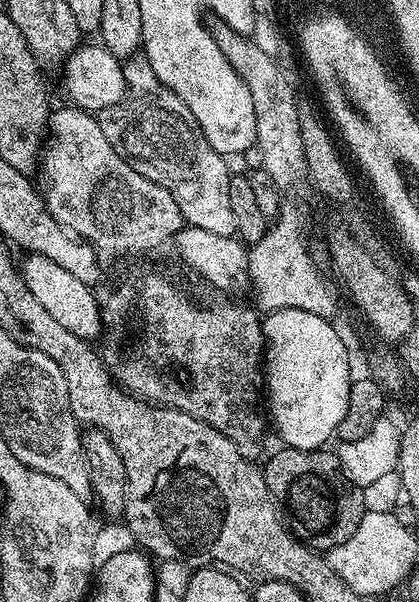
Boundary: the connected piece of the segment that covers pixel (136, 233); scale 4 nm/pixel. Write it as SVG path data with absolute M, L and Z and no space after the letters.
M65 105L59 109L51 110L50 122L48 124L48 147L50 143L50 152L43 154L40 159L40 172L42 171L42 183L46 186L44 189L44 198L46 206L50 208L52 217L61 227L69 229L73 234L83 238L87 243L91 244L99 256L105 255L142 255L145 251L150 251L153 247L158 247L161 243L169 244L174 236L182 230L184 220L180 211L180 205L176 205L176 201L172 197L172 193L168 193L168 189L164 189L160 185L156 185L152 181L148 181L148 177L144 177L140 173L136 173L136 169L132 169L132 165L123 159L122 153L115 149L108 141L108 137L104 137L104 129L100 129L97 118L91 112L82 110L81 107L73 105Z

